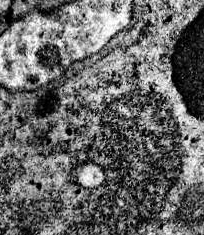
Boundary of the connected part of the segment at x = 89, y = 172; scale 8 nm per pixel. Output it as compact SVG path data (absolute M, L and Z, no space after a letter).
M97 163L77 165L77 167L71 171L71 177L73 177L79 185L83 185L83 187L87 187L87 189L97 189L97 187L101 187L101 185L107 181L101 165L97 165Z

